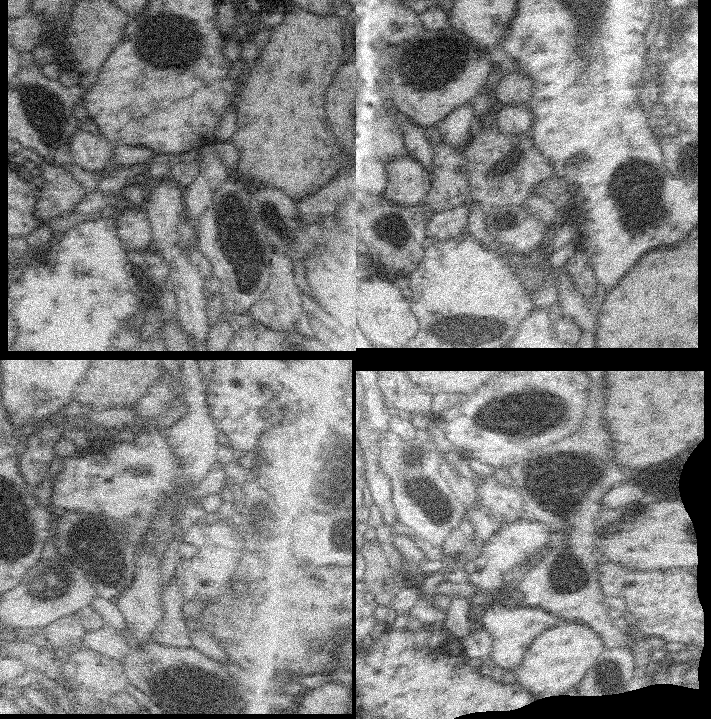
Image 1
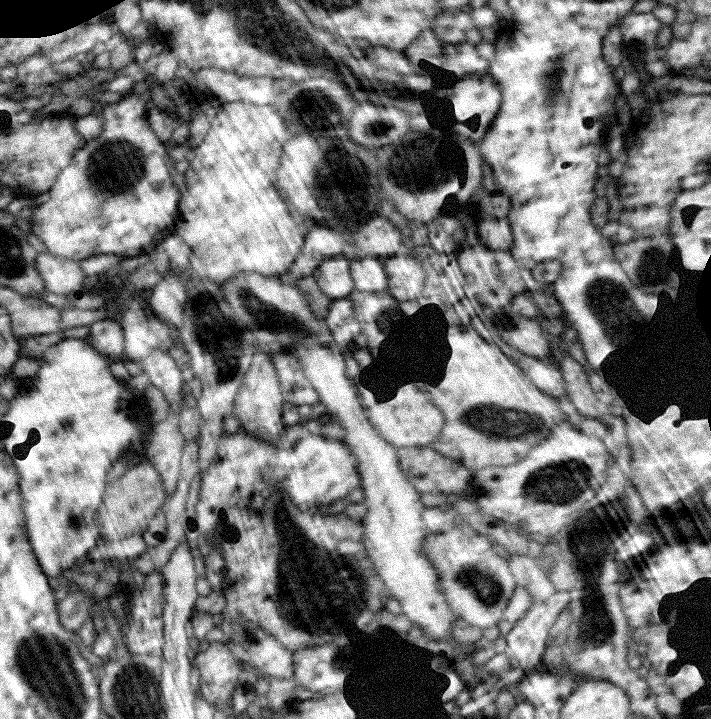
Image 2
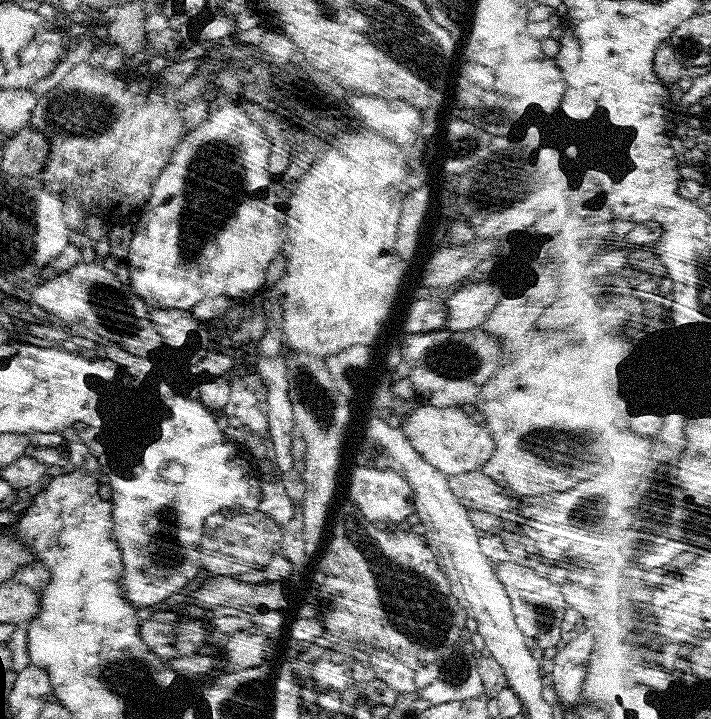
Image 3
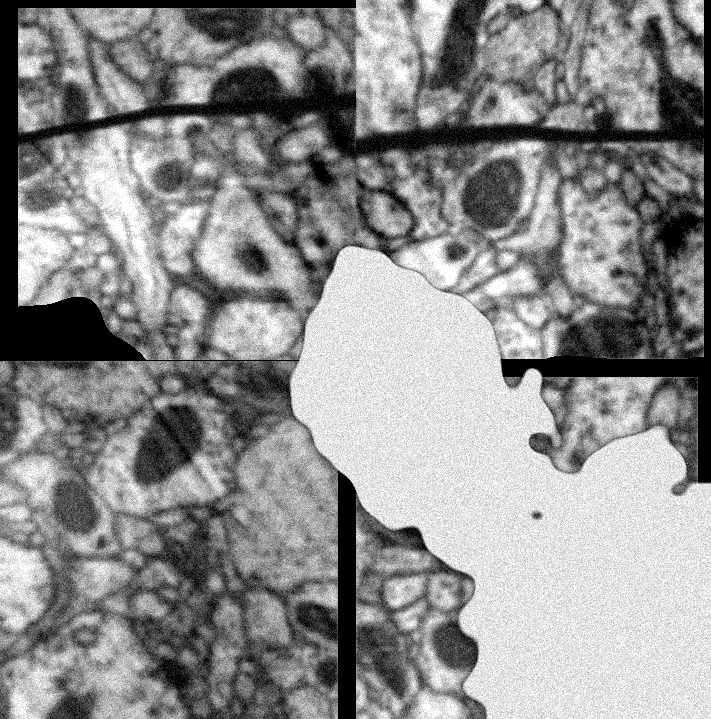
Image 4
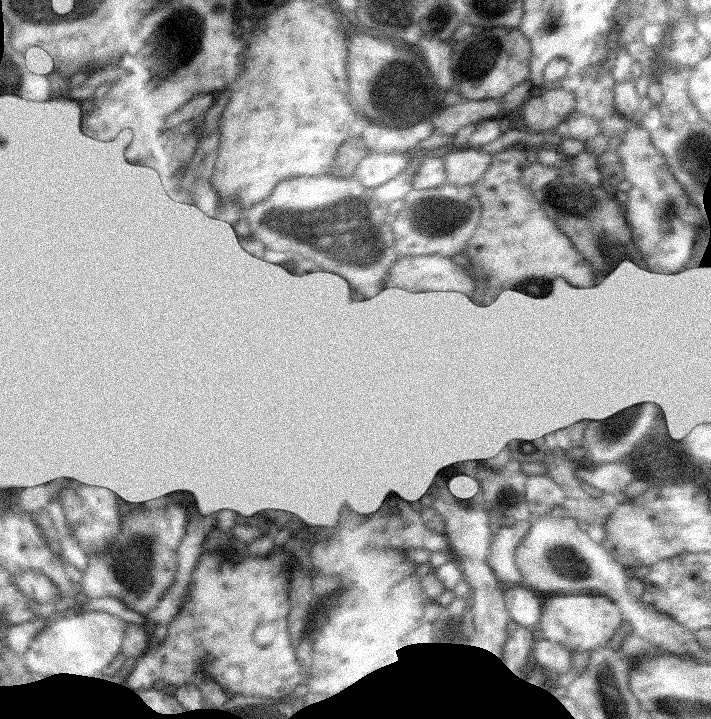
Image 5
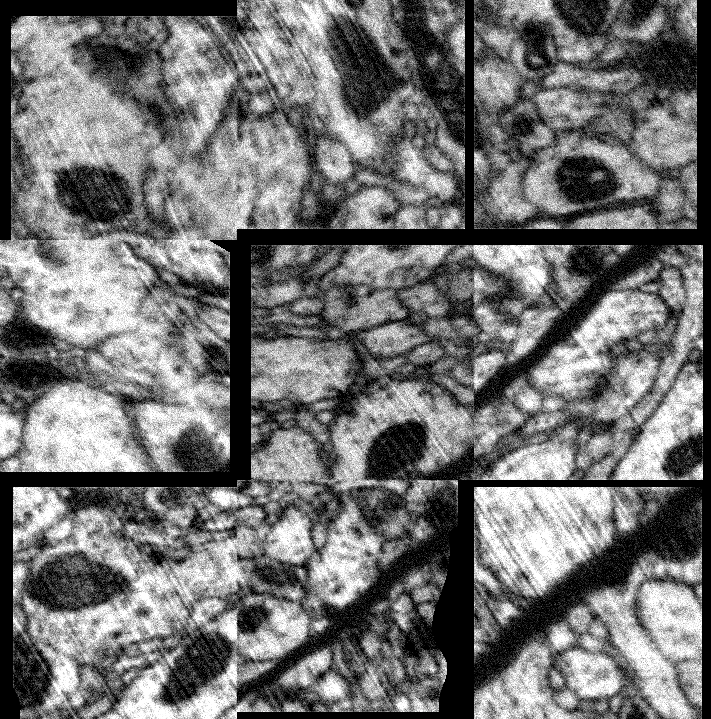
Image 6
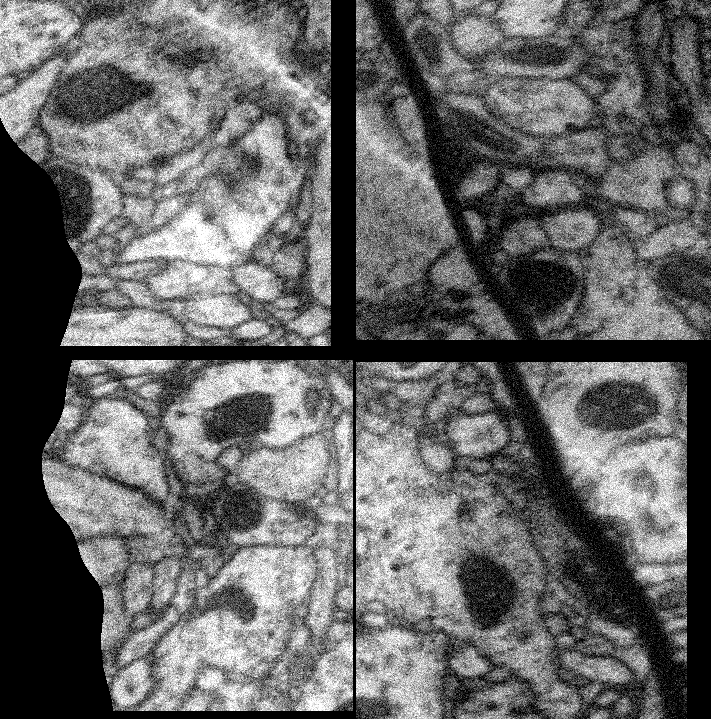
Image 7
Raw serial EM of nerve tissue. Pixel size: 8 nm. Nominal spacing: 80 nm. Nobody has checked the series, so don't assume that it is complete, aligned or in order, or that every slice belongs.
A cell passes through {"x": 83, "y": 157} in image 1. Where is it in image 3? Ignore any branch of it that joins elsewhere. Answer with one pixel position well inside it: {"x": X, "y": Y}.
{"x": 176, "y": 329}

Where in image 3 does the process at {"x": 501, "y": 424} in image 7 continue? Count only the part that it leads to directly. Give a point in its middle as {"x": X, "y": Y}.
{"x": 386, "y": 496}

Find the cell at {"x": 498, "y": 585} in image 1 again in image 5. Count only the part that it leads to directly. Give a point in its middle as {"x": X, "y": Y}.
{"x": 502, "y": 559}

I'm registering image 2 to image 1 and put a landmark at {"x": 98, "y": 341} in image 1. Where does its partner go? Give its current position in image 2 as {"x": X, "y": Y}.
{"x": 99, "y": 468}

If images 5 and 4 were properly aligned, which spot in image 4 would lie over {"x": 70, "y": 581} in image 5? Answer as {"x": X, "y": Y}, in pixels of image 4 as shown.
{"x": 420, "y": 214}

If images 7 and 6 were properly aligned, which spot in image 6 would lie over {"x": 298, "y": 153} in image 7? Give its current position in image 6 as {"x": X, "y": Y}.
{"x": 7, "y": 406}

